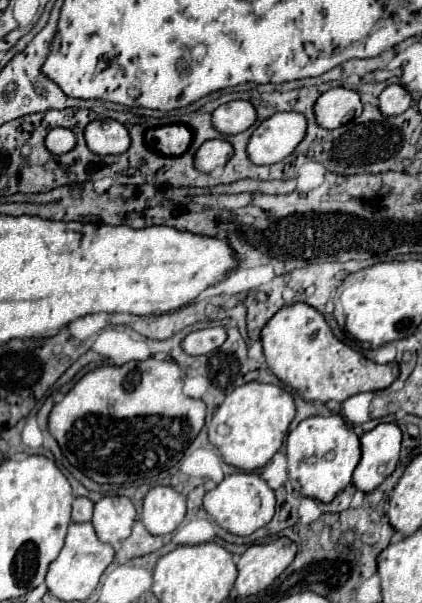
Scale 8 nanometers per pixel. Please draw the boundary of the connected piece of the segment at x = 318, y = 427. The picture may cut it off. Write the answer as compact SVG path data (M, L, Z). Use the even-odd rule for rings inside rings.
M339 414L311 416L287 438L287 474L293 490L319 502L331 502L341 490L351 484L355 466L361 460L361 444L355 432L345 424Z

